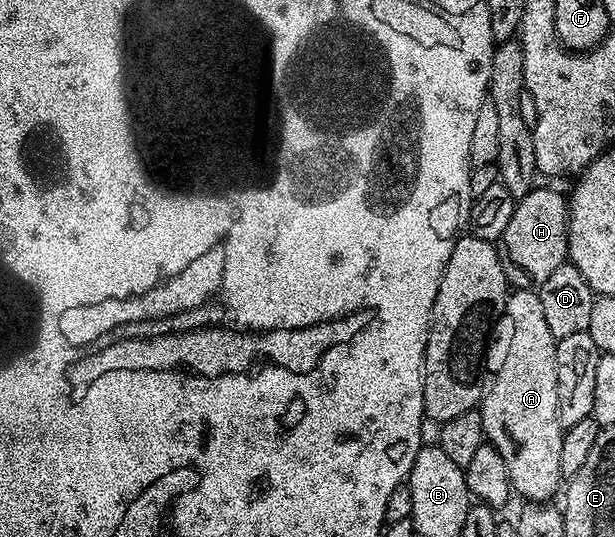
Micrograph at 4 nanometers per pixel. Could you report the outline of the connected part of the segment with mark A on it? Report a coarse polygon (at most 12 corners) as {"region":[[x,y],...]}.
{"region":[[538,290],[477,409],[514,494],[561,487],[557,340]]}

